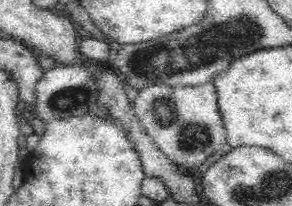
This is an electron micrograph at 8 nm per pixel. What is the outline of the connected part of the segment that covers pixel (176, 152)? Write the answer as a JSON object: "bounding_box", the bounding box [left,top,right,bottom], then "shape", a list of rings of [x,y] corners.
{"bounding_box":[132,81,227,171],"shape":[[[212,81],[197,86],[149,85],[138,91],[132,104],[156,147],[185,171],[195,171],[227,143]]]}

